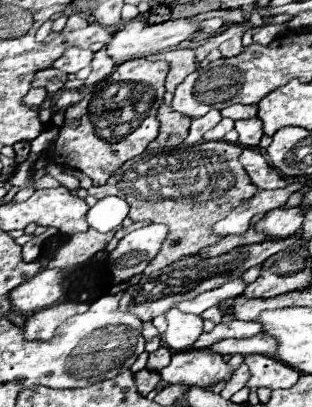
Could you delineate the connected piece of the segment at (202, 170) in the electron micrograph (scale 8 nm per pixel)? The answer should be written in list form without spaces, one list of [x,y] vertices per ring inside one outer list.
[[[226,141],[198,143],[192,147],[178,147],[172,151],[146,151],[124,163],[102,187],[90,187],[88,195],[104,199],[108,195],[116,195],[126,199],[130,205],[128,217],[132,221],[150,221],[164,223],[170,233],[152,263],[144,269],[146,275],[166,267],[168,263],[182,259],[186,255],[194,255],[200,249],[216,243],[220,237],[208,233],[212,223],[220,221],[234,207],[240,205],[242,199],[256,195],[256,187],[248,181],[244,167],[238,161],[240,145]]]

